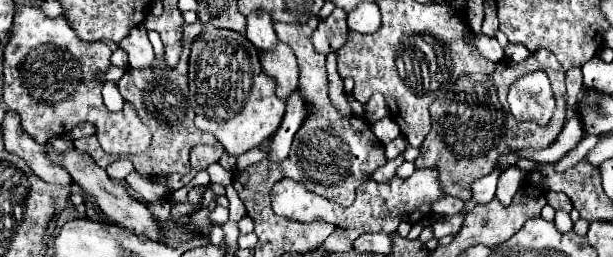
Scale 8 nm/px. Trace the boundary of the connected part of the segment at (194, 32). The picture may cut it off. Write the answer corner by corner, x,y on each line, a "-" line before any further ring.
200,21
182,25
182,59
178,61
176,67
166,67
166,61
162,55
160,63
148,69
126,69
116,83
122,99
126,103
132,103
138,111
138,117
152,129
150,149
132,157
132,163
142,177
154,177
154,175
166,175
166,173
188,173
190,149
196,145
216,143
216,139
210,133
198,131
194,127
194,107
190,107
190,101
188,101
188,57
190,57
190,47
194,39
202,31
204,31
204,25

